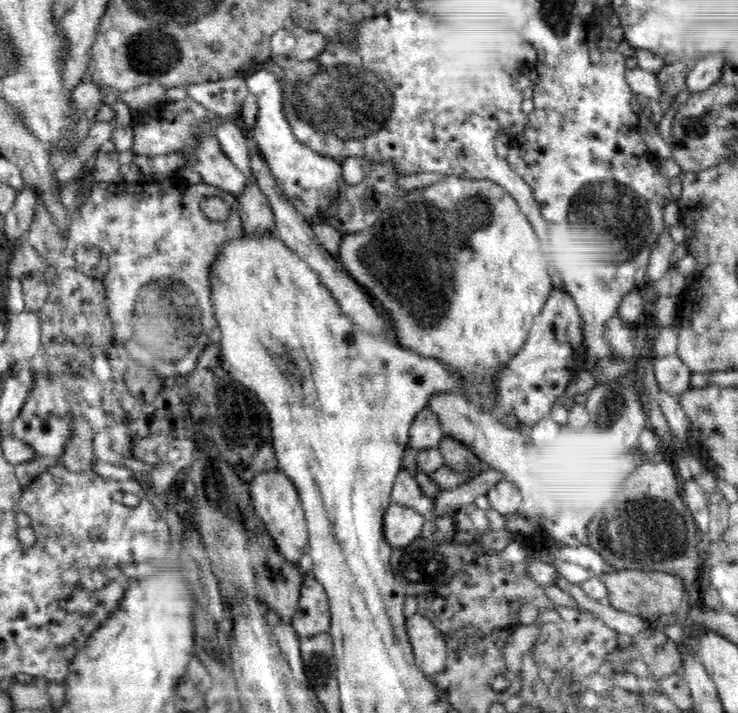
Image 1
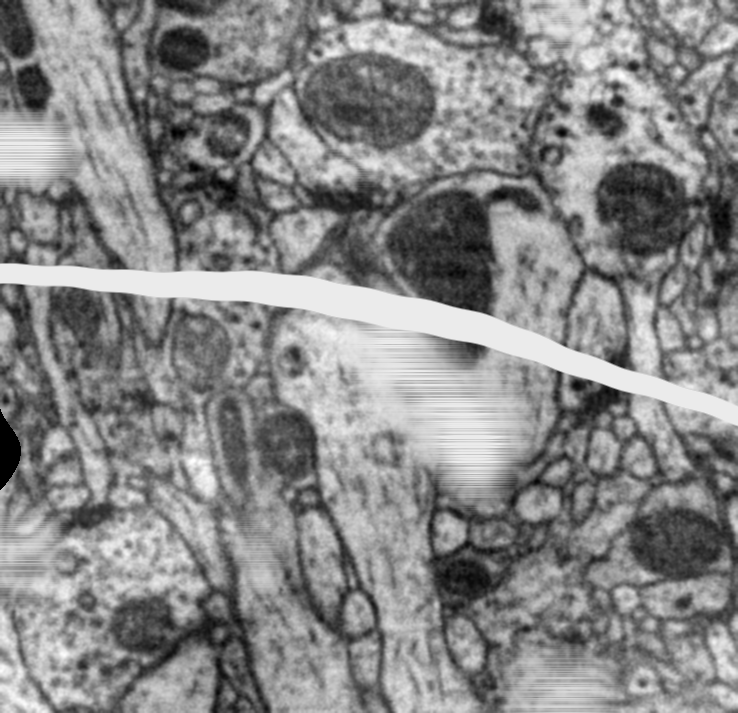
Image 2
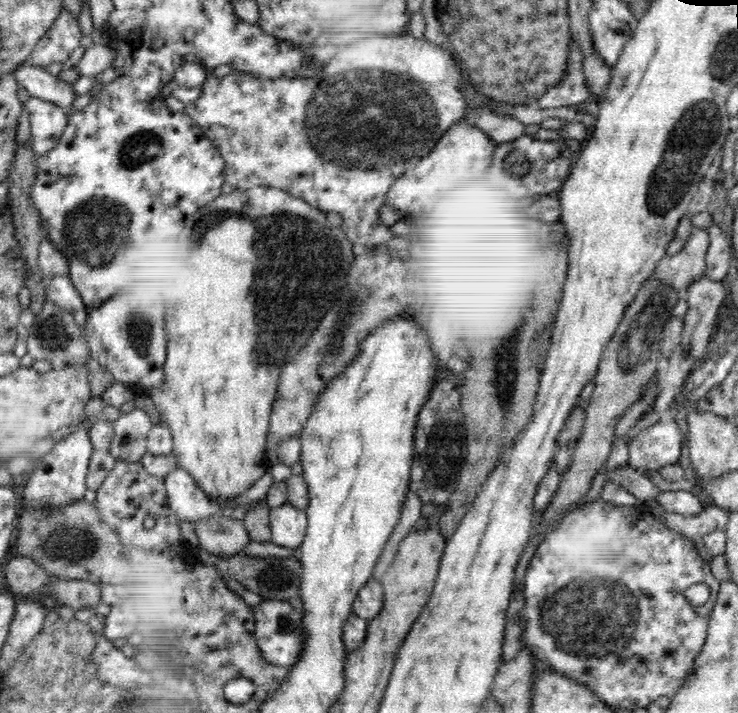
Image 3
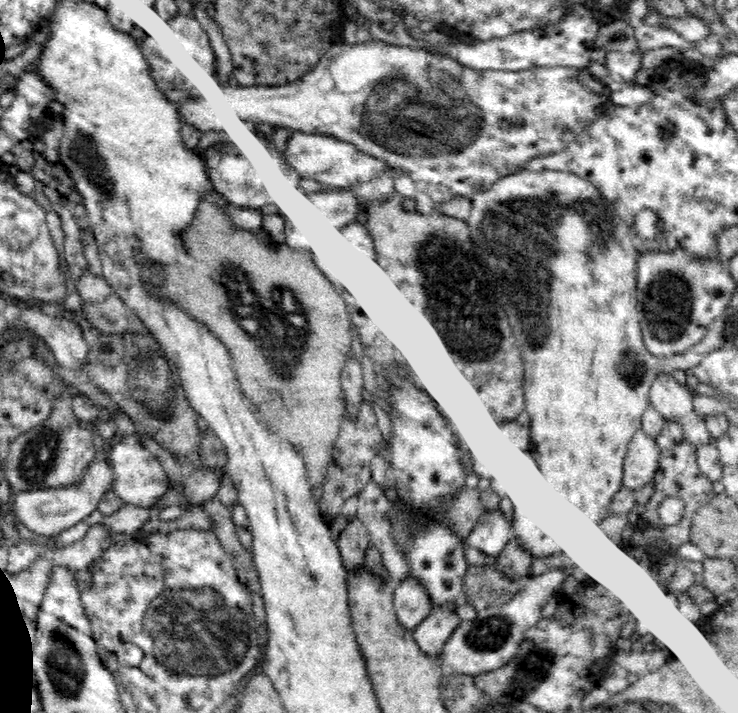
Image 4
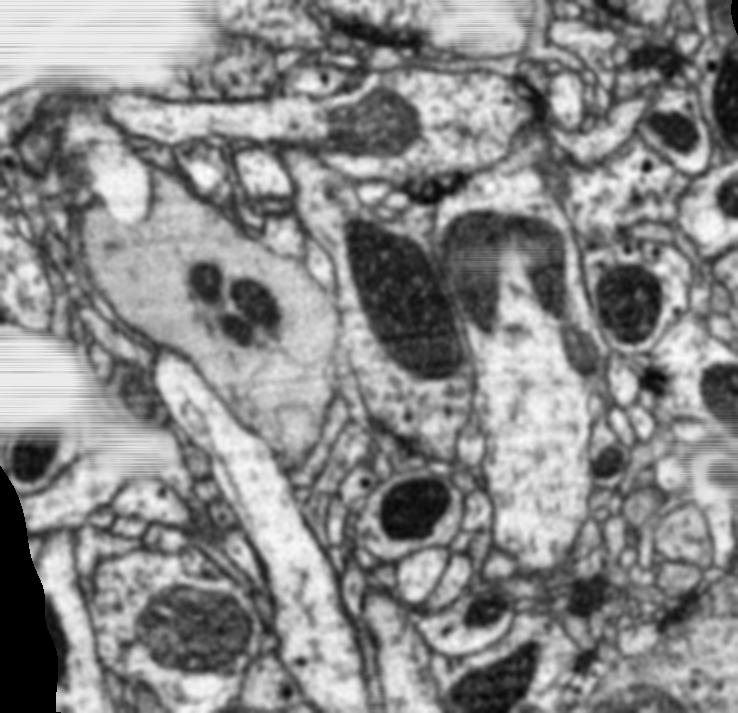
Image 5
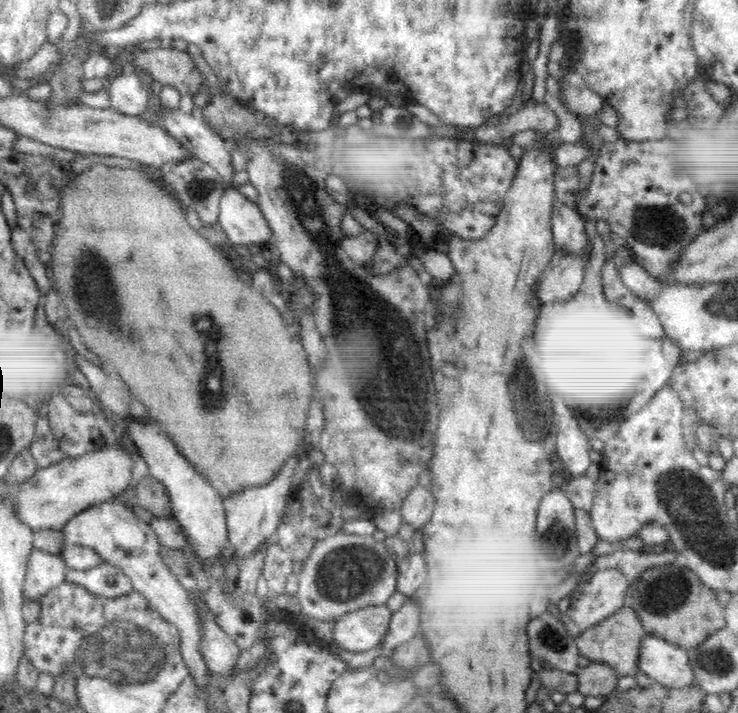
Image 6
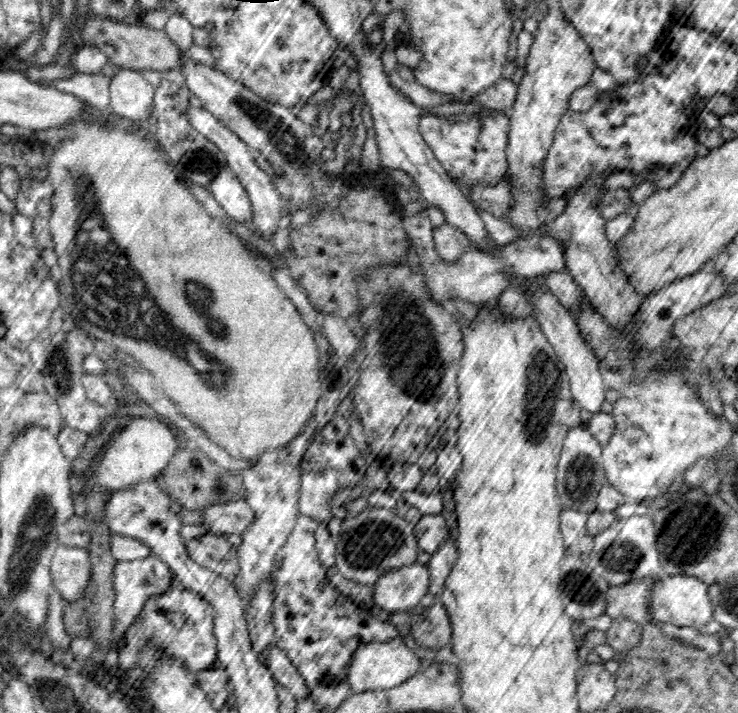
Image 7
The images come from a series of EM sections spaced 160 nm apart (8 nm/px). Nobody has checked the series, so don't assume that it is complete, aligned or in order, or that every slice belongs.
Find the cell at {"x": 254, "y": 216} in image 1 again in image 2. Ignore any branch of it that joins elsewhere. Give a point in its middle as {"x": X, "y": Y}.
{"x": 300, "y": 234}

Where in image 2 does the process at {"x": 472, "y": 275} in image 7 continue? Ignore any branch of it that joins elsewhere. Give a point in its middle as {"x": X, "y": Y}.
{"x": 726, "y": 37}

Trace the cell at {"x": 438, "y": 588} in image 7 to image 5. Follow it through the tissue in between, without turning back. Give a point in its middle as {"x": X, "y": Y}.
{"x": 458, "y": 574}

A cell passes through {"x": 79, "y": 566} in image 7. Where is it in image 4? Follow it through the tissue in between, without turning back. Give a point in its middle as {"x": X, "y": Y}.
{"x": 79, "y": 557}

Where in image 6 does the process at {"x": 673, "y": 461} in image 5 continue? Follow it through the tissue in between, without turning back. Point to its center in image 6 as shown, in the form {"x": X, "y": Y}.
{"x": 604, "y": 594}

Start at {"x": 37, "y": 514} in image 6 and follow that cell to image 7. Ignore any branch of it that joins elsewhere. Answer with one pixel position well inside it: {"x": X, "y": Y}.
{"x": 138, "y": 453}

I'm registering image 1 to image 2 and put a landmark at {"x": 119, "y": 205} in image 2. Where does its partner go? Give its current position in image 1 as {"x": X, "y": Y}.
{"x": 87, "y": 206}

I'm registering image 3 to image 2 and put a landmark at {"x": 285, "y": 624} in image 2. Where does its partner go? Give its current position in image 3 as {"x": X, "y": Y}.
{"x": 450, "y": 614}

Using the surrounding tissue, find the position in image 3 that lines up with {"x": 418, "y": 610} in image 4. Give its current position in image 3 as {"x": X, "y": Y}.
{"x": 357, "y": 600}

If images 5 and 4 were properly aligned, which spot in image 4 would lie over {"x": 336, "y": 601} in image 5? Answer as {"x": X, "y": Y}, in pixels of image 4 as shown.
{"x": 335, "y": 622}

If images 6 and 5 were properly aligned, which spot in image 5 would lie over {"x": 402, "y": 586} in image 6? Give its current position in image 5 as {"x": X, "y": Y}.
{"x": 463, "y": 526}

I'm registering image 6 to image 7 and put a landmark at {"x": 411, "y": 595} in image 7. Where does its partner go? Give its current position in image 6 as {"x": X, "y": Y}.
{"x": 380, "y": 637}

